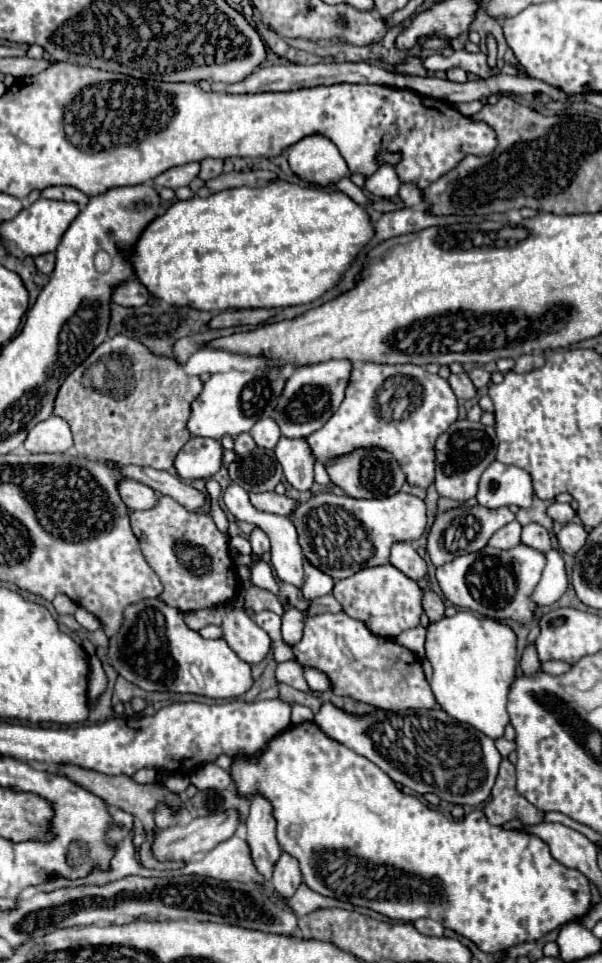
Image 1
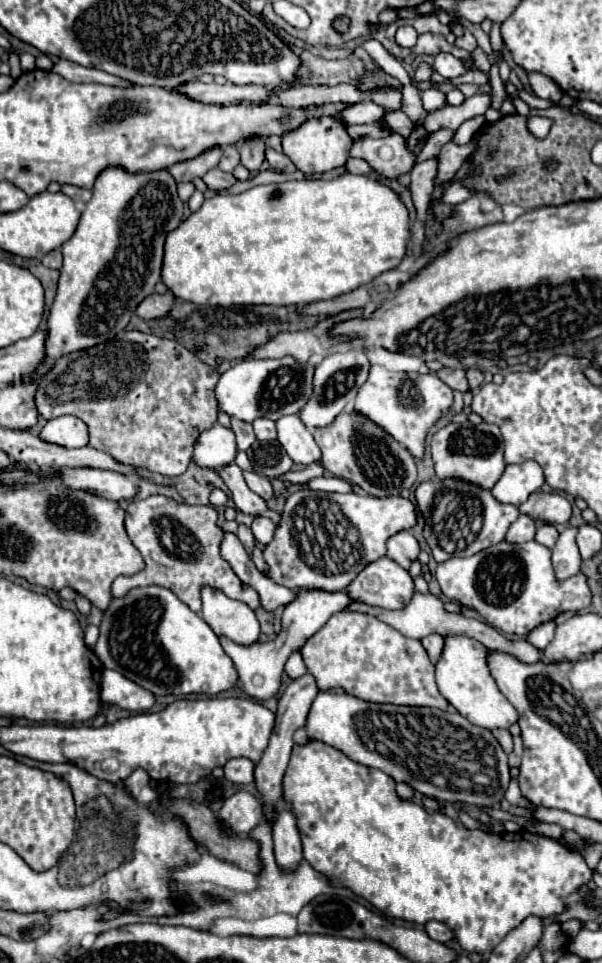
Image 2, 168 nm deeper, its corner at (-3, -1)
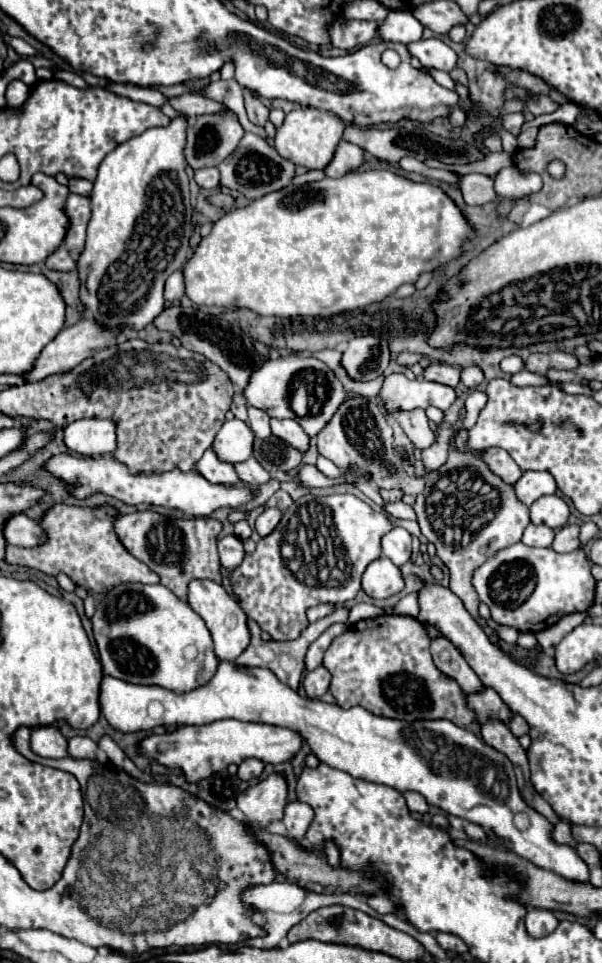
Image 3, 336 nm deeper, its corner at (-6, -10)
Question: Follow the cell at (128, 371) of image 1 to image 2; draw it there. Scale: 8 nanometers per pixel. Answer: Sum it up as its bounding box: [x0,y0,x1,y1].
[36,330,218,476]

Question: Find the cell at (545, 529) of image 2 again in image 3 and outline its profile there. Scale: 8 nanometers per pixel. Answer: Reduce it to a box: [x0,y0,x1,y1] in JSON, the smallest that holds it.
[553,525,581,553]

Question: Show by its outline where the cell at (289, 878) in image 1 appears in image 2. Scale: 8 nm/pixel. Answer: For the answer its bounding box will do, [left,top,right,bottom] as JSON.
[272,810,304,870]

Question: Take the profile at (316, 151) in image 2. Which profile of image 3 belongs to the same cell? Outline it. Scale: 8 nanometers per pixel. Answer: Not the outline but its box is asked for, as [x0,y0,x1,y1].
[273,107,345,169]

